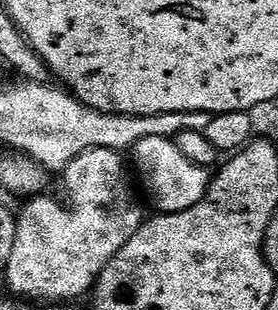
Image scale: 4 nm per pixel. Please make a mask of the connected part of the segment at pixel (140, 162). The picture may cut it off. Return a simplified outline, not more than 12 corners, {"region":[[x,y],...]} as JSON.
{"region":[[146,136],[130,158],[159,213],[194,208],[209,171],[173,139]]}

